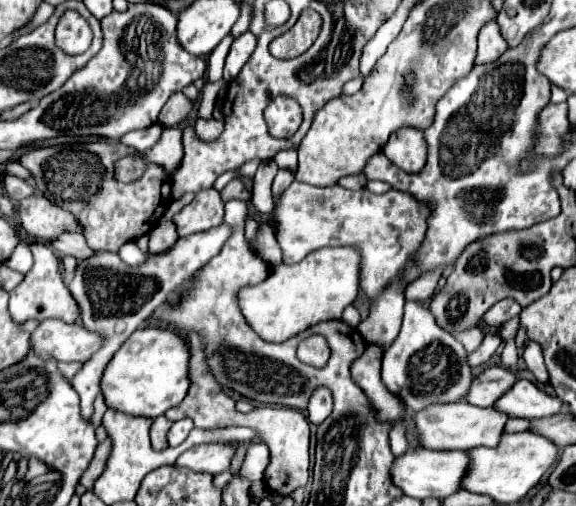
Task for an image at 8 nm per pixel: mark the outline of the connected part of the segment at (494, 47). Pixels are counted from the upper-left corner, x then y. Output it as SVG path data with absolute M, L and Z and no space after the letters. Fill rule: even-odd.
M488 21L486 25L482 25L482 29L480 29L480 33L478 33L476 65L496 61L506 49L508 49L508 45L506 45L504 37L500 35L498 23L496 23L496 21Z

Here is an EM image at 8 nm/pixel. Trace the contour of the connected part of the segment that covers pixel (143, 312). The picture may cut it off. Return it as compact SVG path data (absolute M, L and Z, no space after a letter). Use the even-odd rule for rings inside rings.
M218 225L214 229L178 239L174 247L148 257L136 267L126 265L118 257L118 253L104 251L94 251L94 257L86 257L78 263L68 289L82 309L82 325L102 337L102 347L82 365L82 369L70 381L70 385L80 395L80 413L84 419L92 417L92 403L100 393L100 377L110 357L134 333L134 329L138 329L138 325L152 315L156 307L160 307L170 295L174 295L182 283L186 283L206 261L210 261L210 257L214 257L222 249L228 237L230 227Z

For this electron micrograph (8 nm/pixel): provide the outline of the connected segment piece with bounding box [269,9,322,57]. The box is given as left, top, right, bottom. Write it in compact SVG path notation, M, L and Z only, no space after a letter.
M312 9L304 11L290 31L286 31L284 35L280 35L278 39L274 39L270 43L270 53L274 57L302 55L316 41L318 33L320 33L320 25L322 25L322 19L316 11L312 11Z

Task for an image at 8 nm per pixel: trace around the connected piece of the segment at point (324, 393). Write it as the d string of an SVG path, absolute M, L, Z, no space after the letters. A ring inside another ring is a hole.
M326 387L314 389L308 401L308 419L314 425L320 425L332 413L332 393Z

